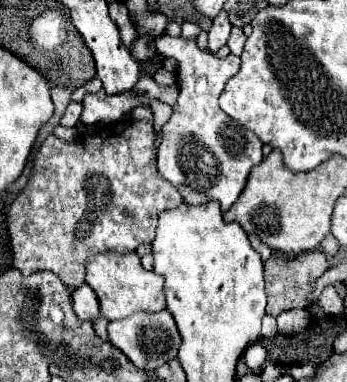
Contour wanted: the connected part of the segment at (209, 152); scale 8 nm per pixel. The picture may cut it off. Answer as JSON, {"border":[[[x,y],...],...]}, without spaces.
{"border":[[[161,35],[155,41],[155,47],[159,55],[175,57],[179,63],[179,99],[171,119],[163,127],[157,171],[165,181],[177,187],[185,203],[201,205],[219,201],[221,211],[225,213],[243,191],[251,167],[263,161],[263,143],[249,129],[231,121],[217,103],[227,79],[239,71],[239,57],[227,55],[225,59],[217,59],[211,53],[201,51],[195,39],[187,41],[169,35]]]}

